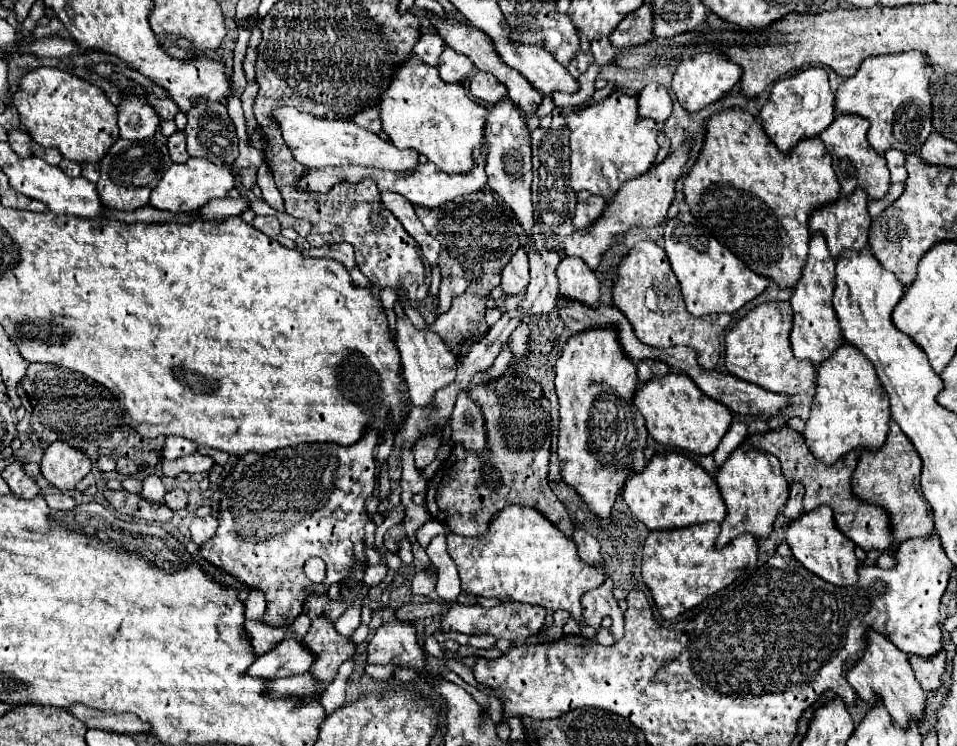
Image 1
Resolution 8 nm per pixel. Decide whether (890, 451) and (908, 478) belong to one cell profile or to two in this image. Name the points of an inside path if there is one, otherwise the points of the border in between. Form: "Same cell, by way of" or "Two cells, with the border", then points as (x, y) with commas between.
Same cell, by way of (900, 465)

